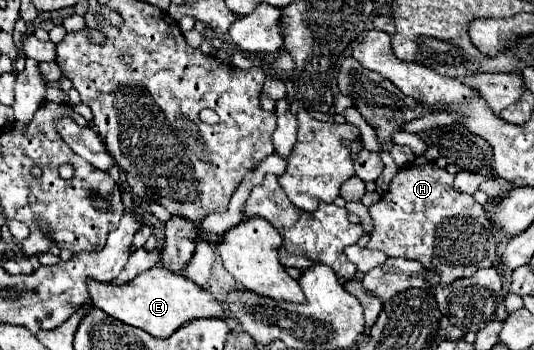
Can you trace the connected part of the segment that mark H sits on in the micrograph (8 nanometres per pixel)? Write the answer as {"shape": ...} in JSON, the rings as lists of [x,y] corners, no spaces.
{"shape":[[[410,164],[406,168],[400,168],[396,176],[390,182],[390,190],[368,208],[372,216],[372,238],[368,242],[370,250],[382,250],[388,256],[408,258],[420,262],[428,270],[428,288],[426,292],[434,292],[436,286],[448,286],[456,282],[458,278],[472,276],[482,266],[492,266],[496,262],[496,240],[494,240],[494,228],[490,226],[490,220],[486,218],[486,210],[470,196],[456,192],[452,188],[454,176],[448,174],[444,168],[430,164]]]}

